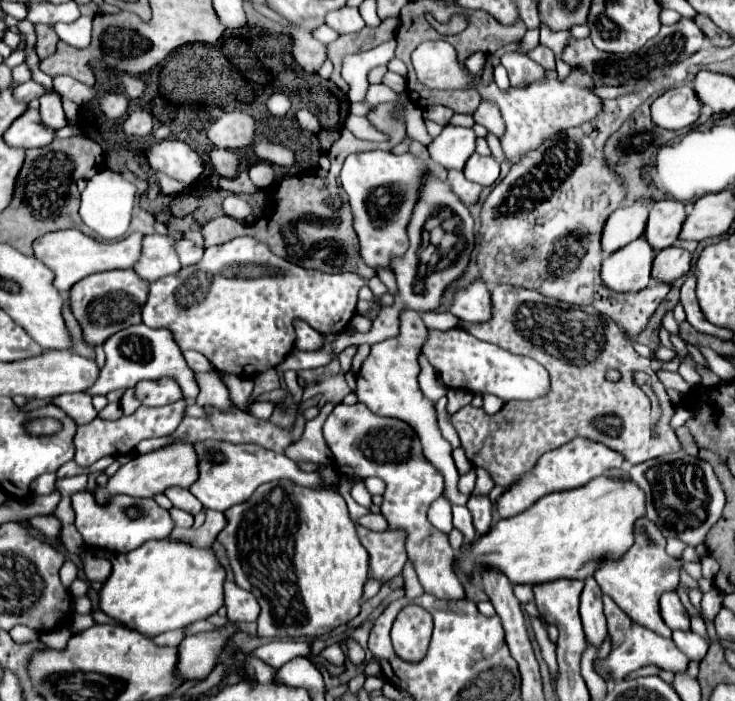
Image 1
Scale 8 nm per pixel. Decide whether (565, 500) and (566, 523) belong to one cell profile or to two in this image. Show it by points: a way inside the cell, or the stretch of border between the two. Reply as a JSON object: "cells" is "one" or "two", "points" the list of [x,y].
{"cells":"one","points":[[569,512]]}

